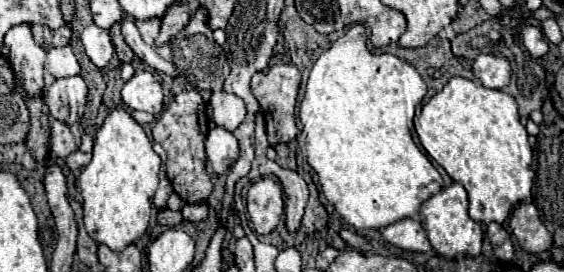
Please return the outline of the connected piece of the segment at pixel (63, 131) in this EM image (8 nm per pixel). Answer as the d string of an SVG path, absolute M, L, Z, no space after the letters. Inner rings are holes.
M52 119L52 123L50 123L50 151L56 157L64 157L64 155L70 155L72 151L76 151L76 141L74 141L68 125L58 119Z

